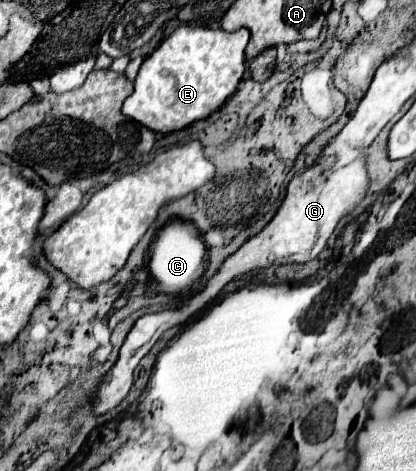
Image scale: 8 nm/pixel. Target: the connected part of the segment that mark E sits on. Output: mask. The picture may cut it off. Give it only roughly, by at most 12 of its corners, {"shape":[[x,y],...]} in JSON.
{"shape":[[177,28],[123,114],[161,134],[211,116],[245,72],[247,28]]}

